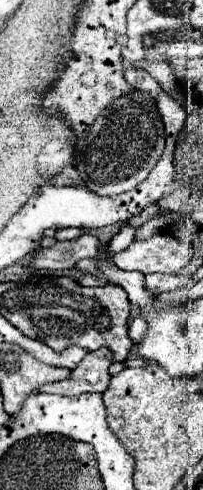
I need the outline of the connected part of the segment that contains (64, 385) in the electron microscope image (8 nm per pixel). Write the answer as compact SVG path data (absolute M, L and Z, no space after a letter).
M105 346L99 350L89 352L75 370L71 370L71 376L61 382L45 384L39 388L39 392L49 392L49 394L61 394L61 396L75 396L83 392L103 392L109 384L107 378L109 366L111 366L111 350Z

